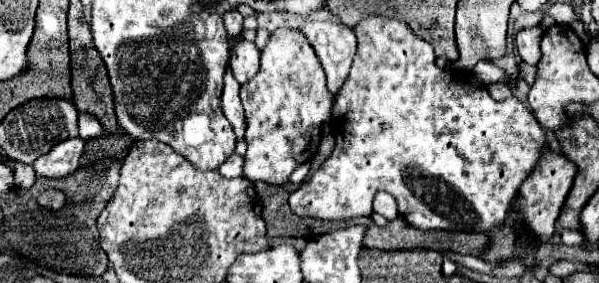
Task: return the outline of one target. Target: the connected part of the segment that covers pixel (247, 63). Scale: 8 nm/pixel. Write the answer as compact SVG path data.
M239 42L233 48L233 56L231 56L231 66L233 66L233 76L239 84L251 80L257 72L259 72L259 48L255 46L255 42Z

